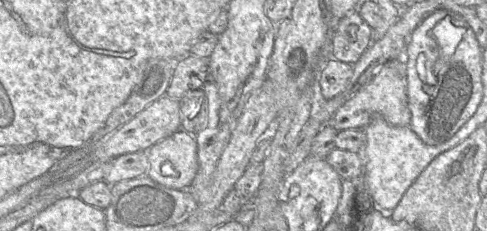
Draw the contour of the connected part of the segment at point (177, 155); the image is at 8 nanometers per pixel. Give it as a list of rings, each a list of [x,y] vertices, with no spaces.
[[[179,129],[147,151],[148,175],[174,189],[188,189],[198,171],[195,136]]]

